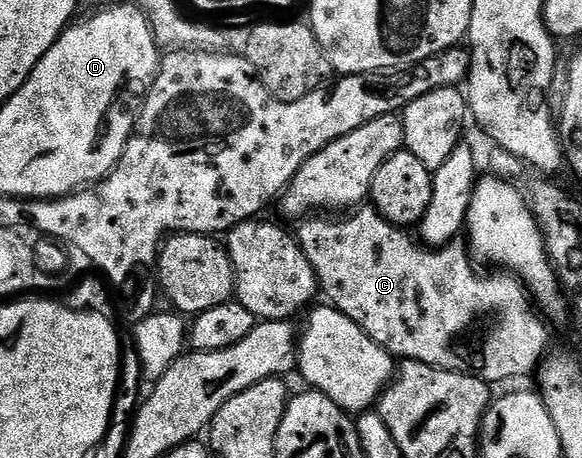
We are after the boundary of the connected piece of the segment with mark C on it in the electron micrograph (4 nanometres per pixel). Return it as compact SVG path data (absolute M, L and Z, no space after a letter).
M358 205L353 209L347 210L339 219L333 219L330 213L310 213L301 220L302 223L296 230L296 238L298 244L302 246L304 257L308 257L308 261L312 265L312 269L318 278L318 286L321 294L327 295L329 302L337 307L339 311L343 311L348 317L352 317L352 321L356 321L356 325L360 325L360 329L364 329L364 333L368 333L368 337L372 337L372 341L376 341L385 351L389 351L391 355L399 360L415 359L421 363L427 363L433 367L445 367L447 371L465 371L473 373L486 380L491 385L502 383L505 379L518 379L521 375L526 375L535 370L541 364L544 354L547 352L546 346L550 343L550 331L546 328L547 320L536 310L535 304L532 302L531 296L528 294L526 284L513 273L498 273L502 275L478 275L478 271L473 267L472 256L465 246L462 247L458 241L451 241L445 246L435 246L431 249L429 246L423 245L417 238L414 239L403 229L397 222L391 221L386 216L381 215L379 211L372 205Z

